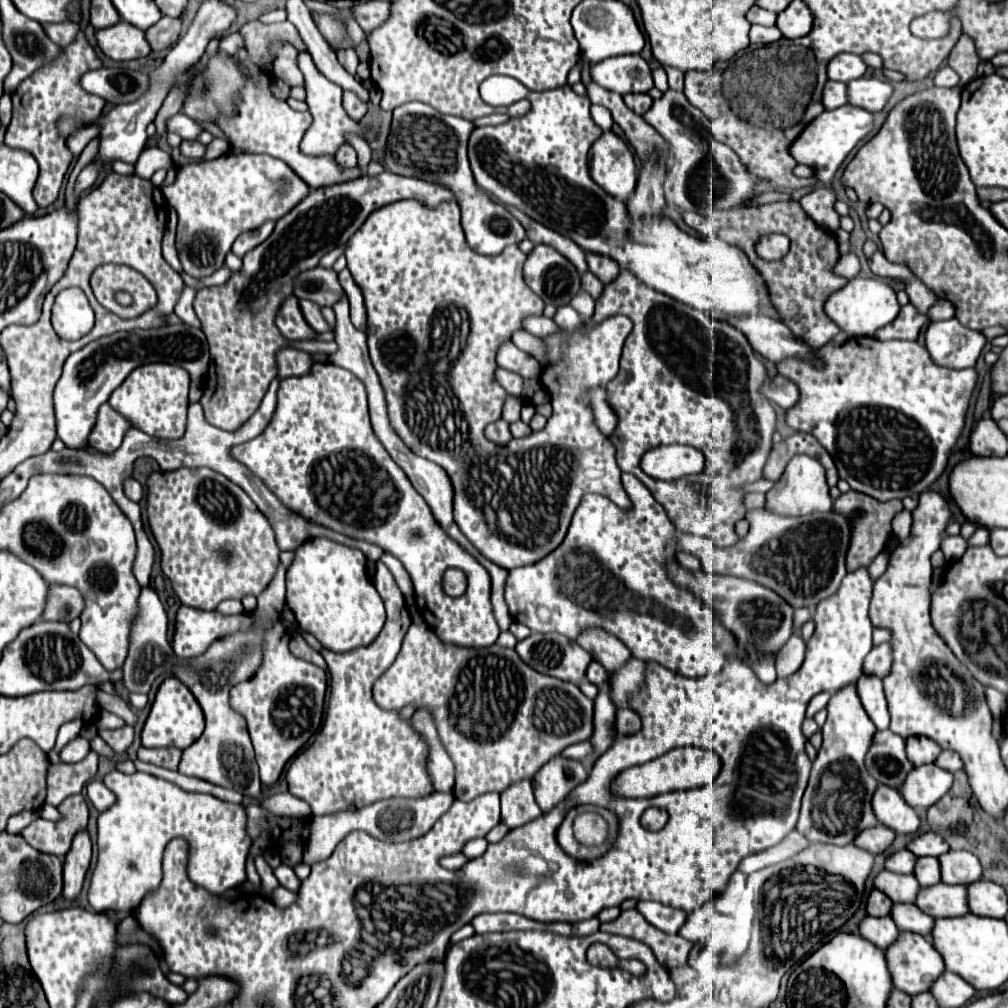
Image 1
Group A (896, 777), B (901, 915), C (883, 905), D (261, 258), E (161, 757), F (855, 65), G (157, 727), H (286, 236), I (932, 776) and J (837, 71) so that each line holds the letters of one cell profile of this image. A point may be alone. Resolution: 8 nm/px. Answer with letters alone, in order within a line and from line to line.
A
B
C
D H
E
F J
G
I

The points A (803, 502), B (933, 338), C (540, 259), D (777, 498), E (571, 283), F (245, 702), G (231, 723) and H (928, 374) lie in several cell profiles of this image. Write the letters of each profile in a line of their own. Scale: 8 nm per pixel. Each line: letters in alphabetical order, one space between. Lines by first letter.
A D
B
C E
F
G
H

